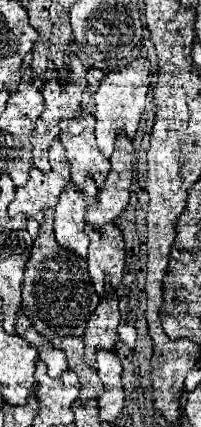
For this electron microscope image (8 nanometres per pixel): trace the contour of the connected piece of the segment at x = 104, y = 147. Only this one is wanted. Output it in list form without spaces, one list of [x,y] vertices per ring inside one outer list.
[[[138,58],[130,66],[120,68],[116,72],[110,72],[102,78],[100,88],[94,96],[94,100],[96,100],[96,114],[94,116],[96,116],[96,142],[98,142],[98,148],[104,154],[104,158],[112,156],[114,140],[116,140],[120,130],[128,136],[128,140],[134,140],[138,122],[140,122],[144,106],[146,106],[146,94],[148,94],[148,86],[150,86],[150,82],[148,82],[150,70],[152,70],[150,60]]]

